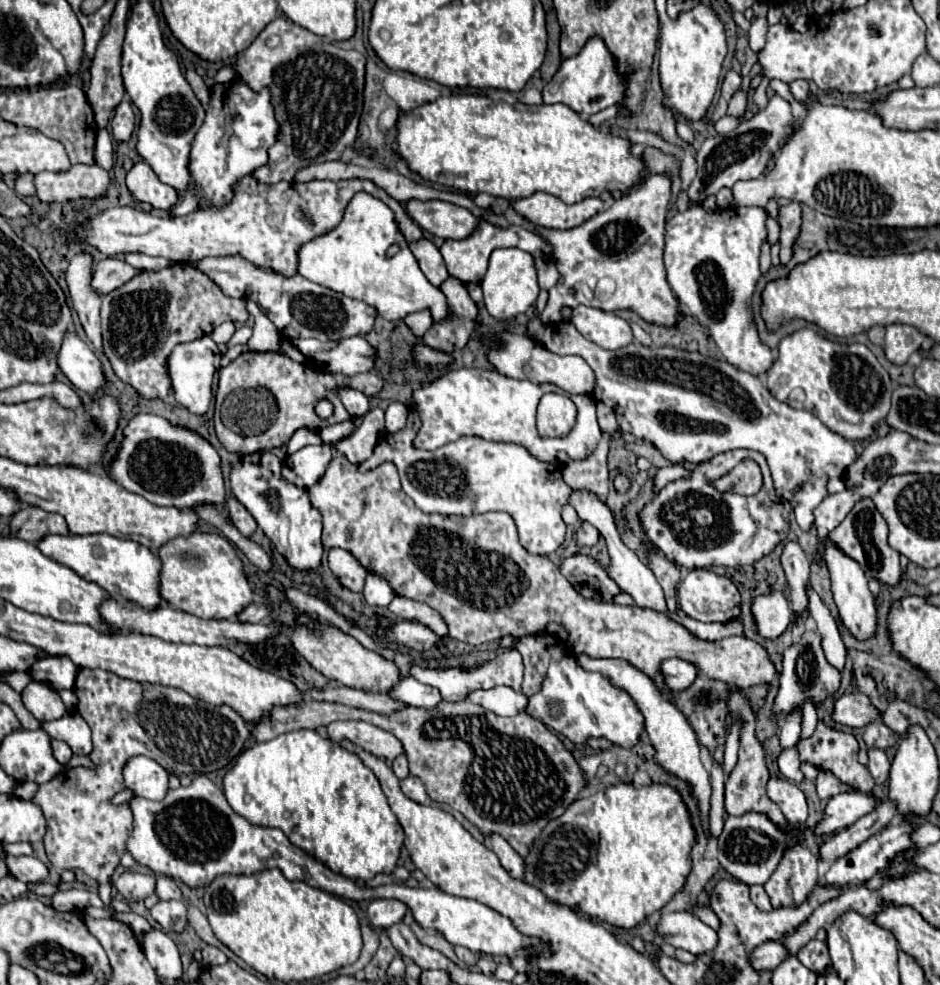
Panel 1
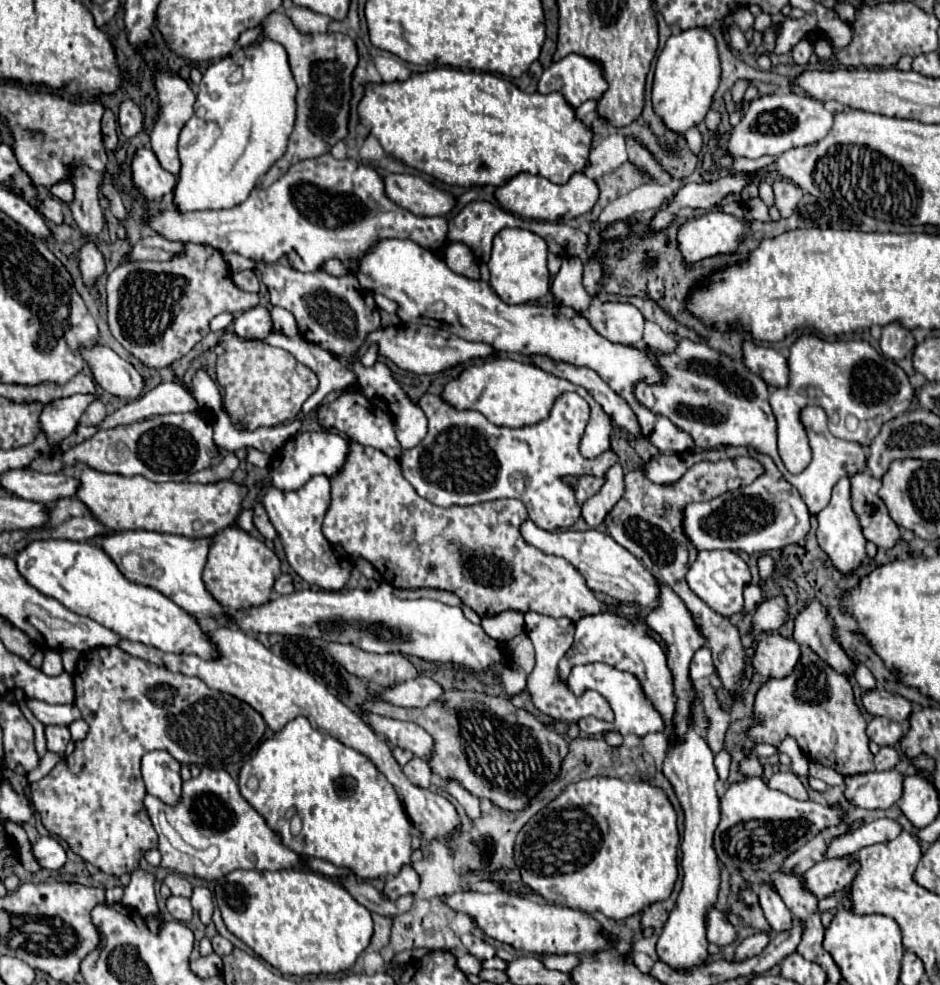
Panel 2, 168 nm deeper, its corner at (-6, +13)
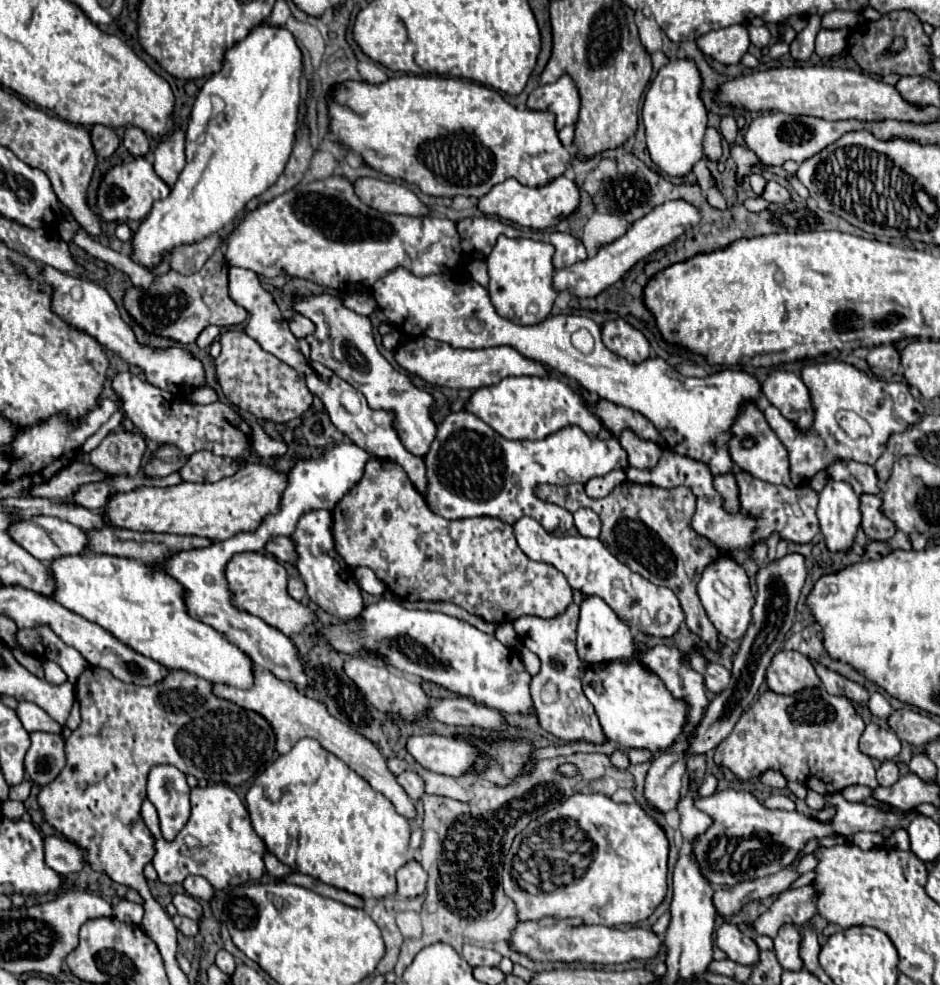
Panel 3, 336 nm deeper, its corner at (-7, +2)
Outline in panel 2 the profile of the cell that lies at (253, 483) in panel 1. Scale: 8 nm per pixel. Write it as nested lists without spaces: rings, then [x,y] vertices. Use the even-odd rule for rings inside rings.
[[[313,476],[305,486],[293,492],[281,492],[273,484],[267,482],[267,478],[261,478],[255,482],[257,490],[263,492],[261,502],[269,514],[271,524],[275,526],[281,542],[285,556],[291,564],[291,568],[309,584],[321,586],[325,590],[343,590],[347,580],[349,580],[349,570],[351,564],[333,550],[333,546],[327,542],[327,538],[321,532],[323,516],[329,508],[331,500],[331,488],[329,488],[329,478],[327,476]]]

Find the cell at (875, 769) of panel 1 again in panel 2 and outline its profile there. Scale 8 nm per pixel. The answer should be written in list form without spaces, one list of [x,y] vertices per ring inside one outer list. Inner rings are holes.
[[[881,746],[875,754],[875,768],[877,770],[891,770],[899,762],[899,754],[891,746]]]

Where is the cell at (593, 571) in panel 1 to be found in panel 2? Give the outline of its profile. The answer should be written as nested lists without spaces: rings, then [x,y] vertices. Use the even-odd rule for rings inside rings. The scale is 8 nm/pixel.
[[[527,520],[521,526],[523,538],[537,546],[539,550],[555,556],[563,556],[567,562],[571,562],[587,580],[587,586],[593,592],[601,592],[613,600],[619,602],[633,602],[639,608],[655,608],[657,606],[657,594],[659,594],[659,584],[657,578],[623,546],[619,546],[609,534],[601,530],[585,530],[585,532],[545,532],[537,528],[531,520]]]

